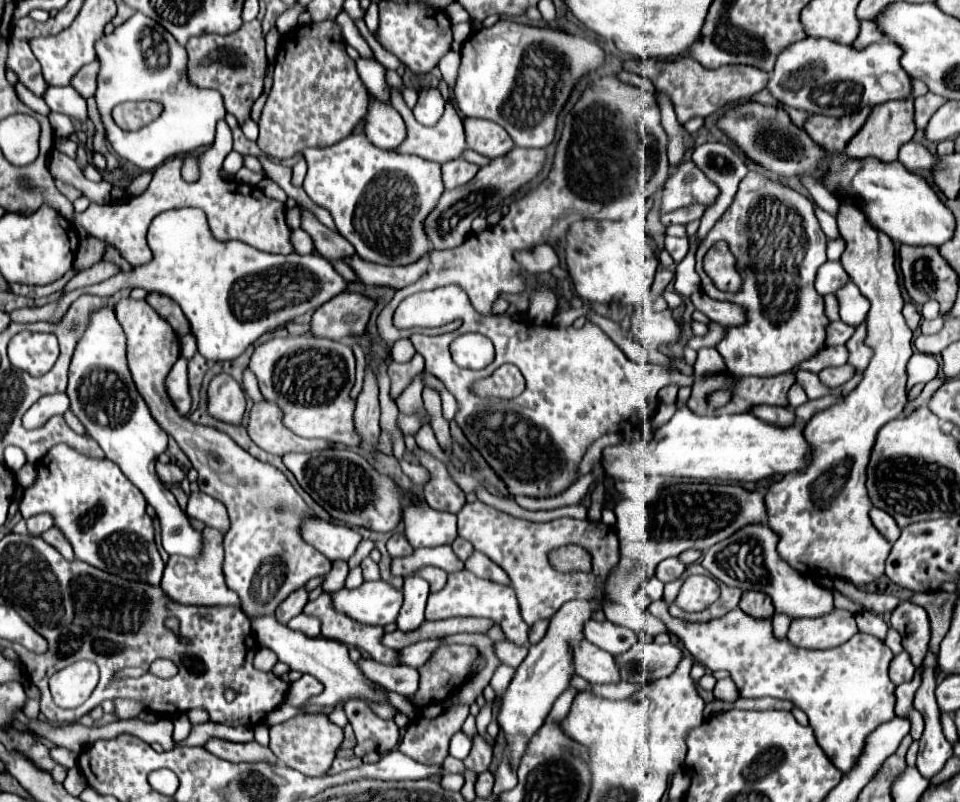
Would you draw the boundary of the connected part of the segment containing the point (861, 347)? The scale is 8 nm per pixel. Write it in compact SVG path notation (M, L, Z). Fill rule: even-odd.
M866 320L858 326L854 336L846 344L848 350L850 350L850 360L848 362L856 368L856 372L862 372L872 358L872 350L864 344L864 340L866 340Z

